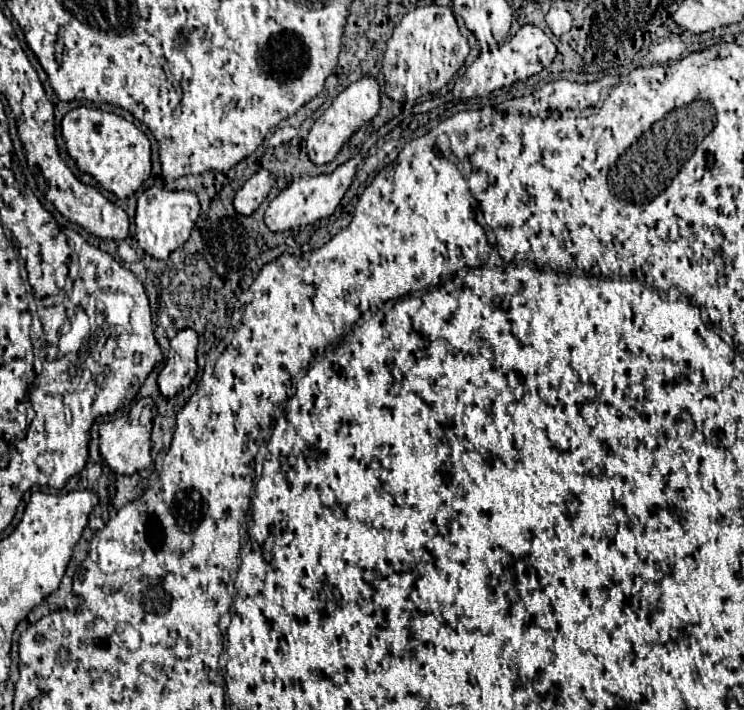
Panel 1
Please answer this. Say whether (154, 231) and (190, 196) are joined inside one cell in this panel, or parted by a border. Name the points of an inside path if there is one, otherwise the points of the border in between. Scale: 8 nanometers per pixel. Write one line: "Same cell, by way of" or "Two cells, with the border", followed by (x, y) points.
Same cell, by way of (159, 226), (165, 204)

